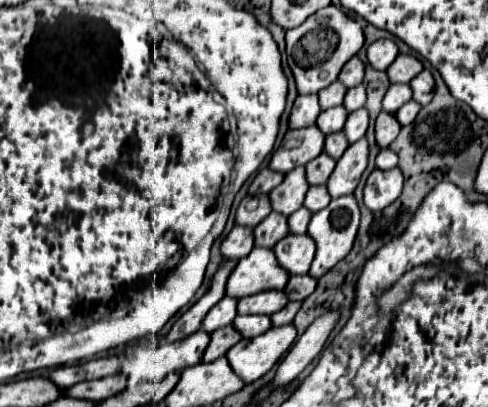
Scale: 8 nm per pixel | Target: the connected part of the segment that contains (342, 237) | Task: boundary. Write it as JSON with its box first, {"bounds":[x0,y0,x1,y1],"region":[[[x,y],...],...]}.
{"bounds":[308,196,360,278],"region":[[[342,196],[342,198],[334,198],[328,208],[316,212],[310,220],[308,226],[308,234],[314,238],[316,242],[316,258],[312,262],[310,268],[310,276],[312,278],[320,278],[322,274],[326,274],[330,268],[334,268],[336,262],[340,262],[342,258],[346,258],[346,254],[350,252],[356,232],[360,226],[360,208],[354,196]]]}

